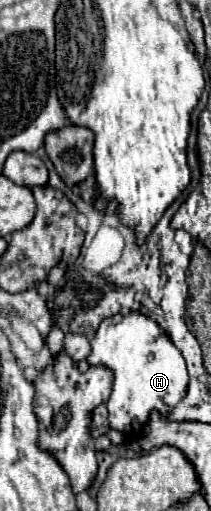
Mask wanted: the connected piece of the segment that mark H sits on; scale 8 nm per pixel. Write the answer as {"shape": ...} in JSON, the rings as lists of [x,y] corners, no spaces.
{"shape":[[[140,312],[114,314],[106,318],[92,338],[88,362],[92,366],[108,366],[114,372],[114,388],[108,400],[110,426],[126,438],[138,438],[152,408],[168,414],[186,394],[186,364],[168,334],[150,316]]]}

